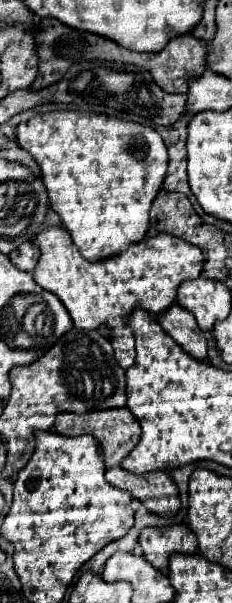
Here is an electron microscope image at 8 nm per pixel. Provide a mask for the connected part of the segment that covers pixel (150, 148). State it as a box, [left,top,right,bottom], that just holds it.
[17,110,169,260]

